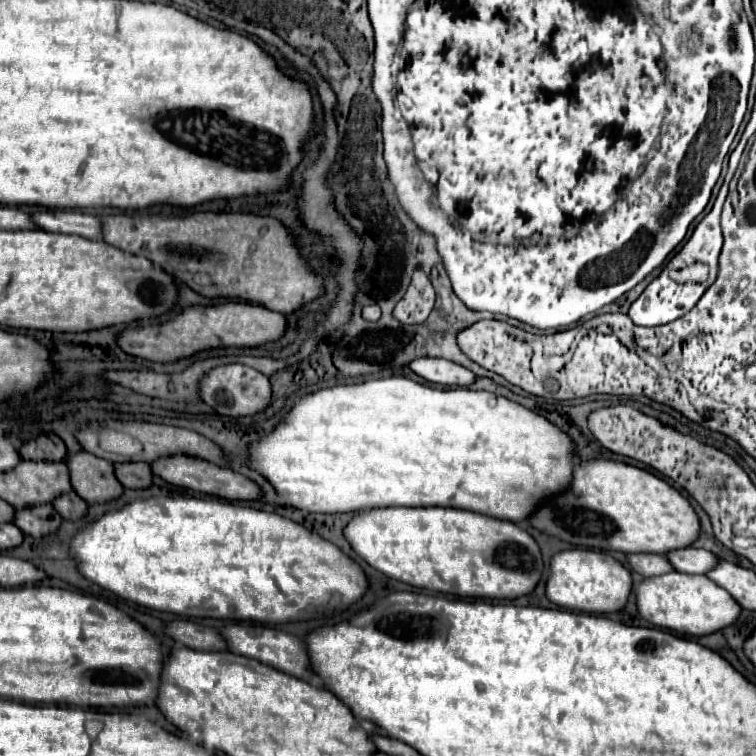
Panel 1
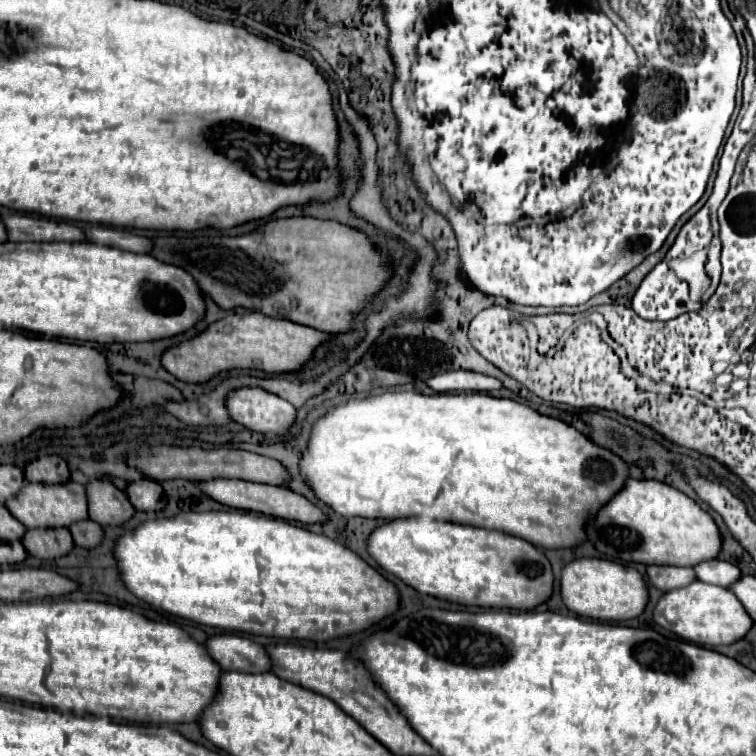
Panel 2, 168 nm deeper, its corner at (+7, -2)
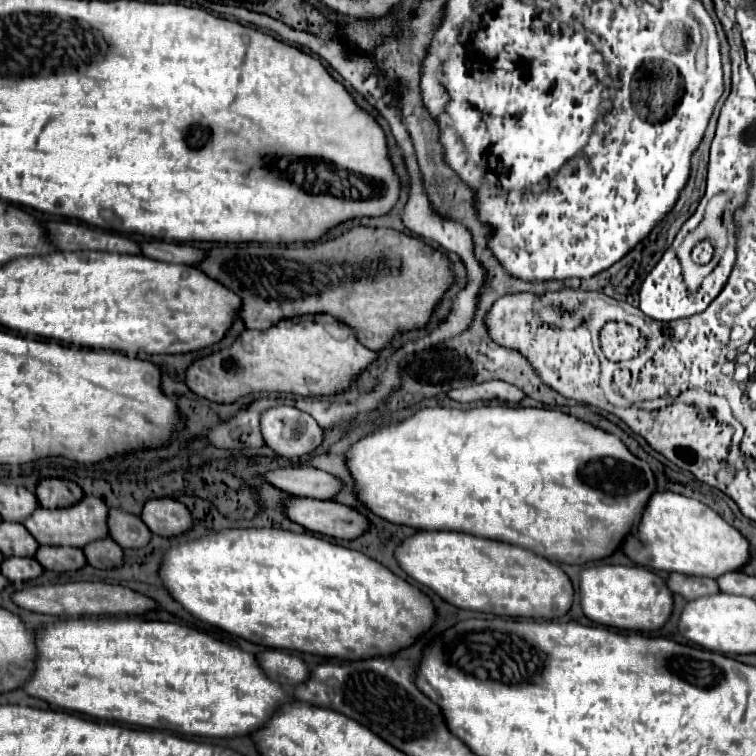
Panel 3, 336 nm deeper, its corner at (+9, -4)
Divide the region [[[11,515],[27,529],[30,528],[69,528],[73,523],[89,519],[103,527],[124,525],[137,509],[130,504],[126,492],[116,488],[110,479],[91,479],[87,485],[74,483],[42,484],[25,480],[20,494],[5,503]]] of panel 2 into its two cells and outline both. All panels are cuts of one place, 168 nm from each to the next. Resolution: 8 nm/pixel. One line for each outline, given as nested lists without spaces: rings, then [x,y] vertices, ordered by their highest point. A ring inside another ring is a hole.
[[[91,479],[86,489],[89,518],[103,527],[120,527],[137,511],[130,504],[126,492],[116,488],[110,479]]]
[[[25,480],[20,494],[5,503],[11,515],[27,529],[30,528],[69,528],[73,523],[89,519],[89,503],[85,485],[74,483],[42,484]]]

